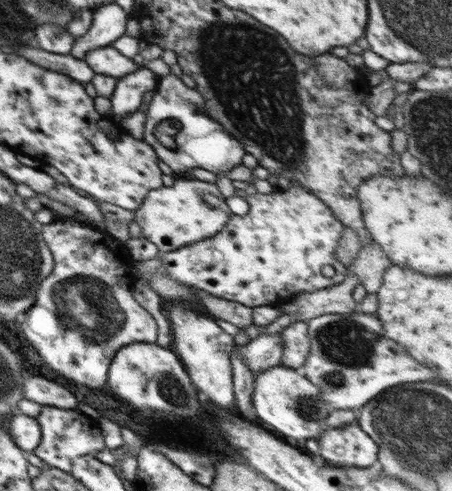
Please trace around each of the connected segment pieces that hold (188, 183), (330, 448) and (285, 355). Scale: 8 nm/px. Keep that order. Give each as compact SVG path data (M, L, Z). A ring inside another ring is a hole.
M182 176L175 177L174 186L162 186L150 190L144 202L134 211L133 221L140 226L140 236L153 242L163 253L204 241L218 234L232 214L216 183L194 179L180 180L180 178ZM206 194L216 196L220 200L218 208L208 205L204 200Z
M358 426L332 428L320 438L320 456L332 466L368 468L376 462L378 445Z
M295 322L292 326L282 330L283 351L279 362L282 366L300 371L310 350L308 329L304 322Z

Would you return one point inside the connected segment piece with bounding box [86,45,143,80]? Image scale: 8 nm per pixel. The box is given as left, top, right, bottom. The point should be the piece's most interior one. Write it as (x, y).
(107, 61)

